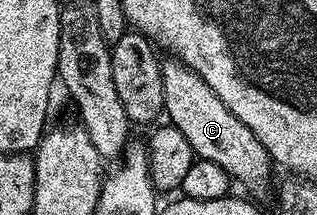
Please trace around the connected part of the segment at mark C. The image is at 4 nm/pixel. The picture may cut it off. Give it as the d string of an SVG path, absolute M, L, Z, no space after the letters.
M167 59L161 64L161 91L163 92L163 113L166 120L179 128L181 135L189 139L189 147L193 147L196 158L209 163L217 163L217 167L225 167L232 182L244 185L250 196L260 199L267 193L271 185L271 169L273 162L265 151L261 139L217 99L213 87L201 79L182 61Z

